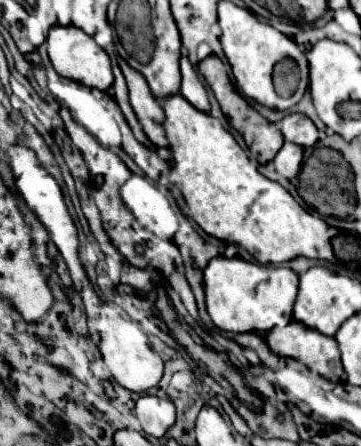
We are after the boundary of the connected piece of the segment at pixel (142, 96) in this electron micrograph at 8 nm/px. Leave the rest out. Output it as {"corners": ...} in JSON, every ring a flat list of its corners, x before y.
{"corners":[[118,58,118,64,126,76,126,82,130,88,130,102,132,102,132,108,134,108,146,136,156,146,168,146,168,140,164,134,162,104,152,96,142,74,138,74,134,68,130,68,122,58]]}

